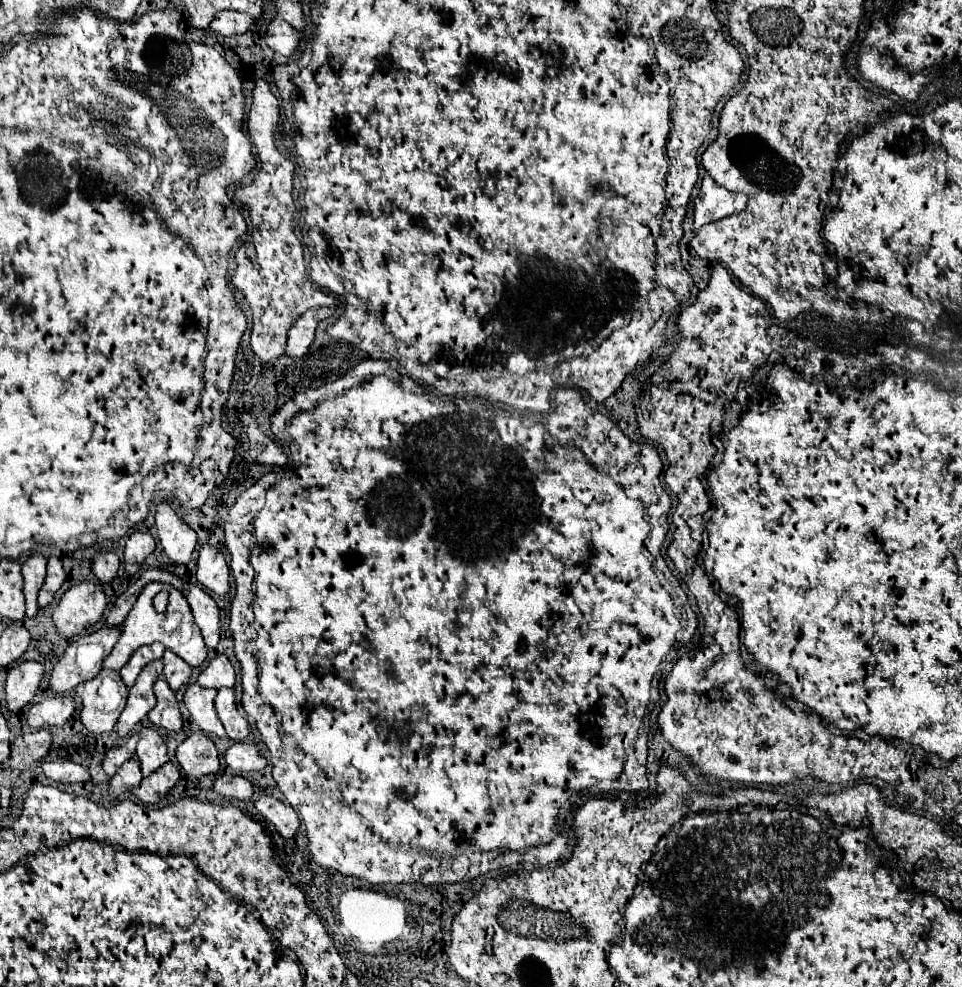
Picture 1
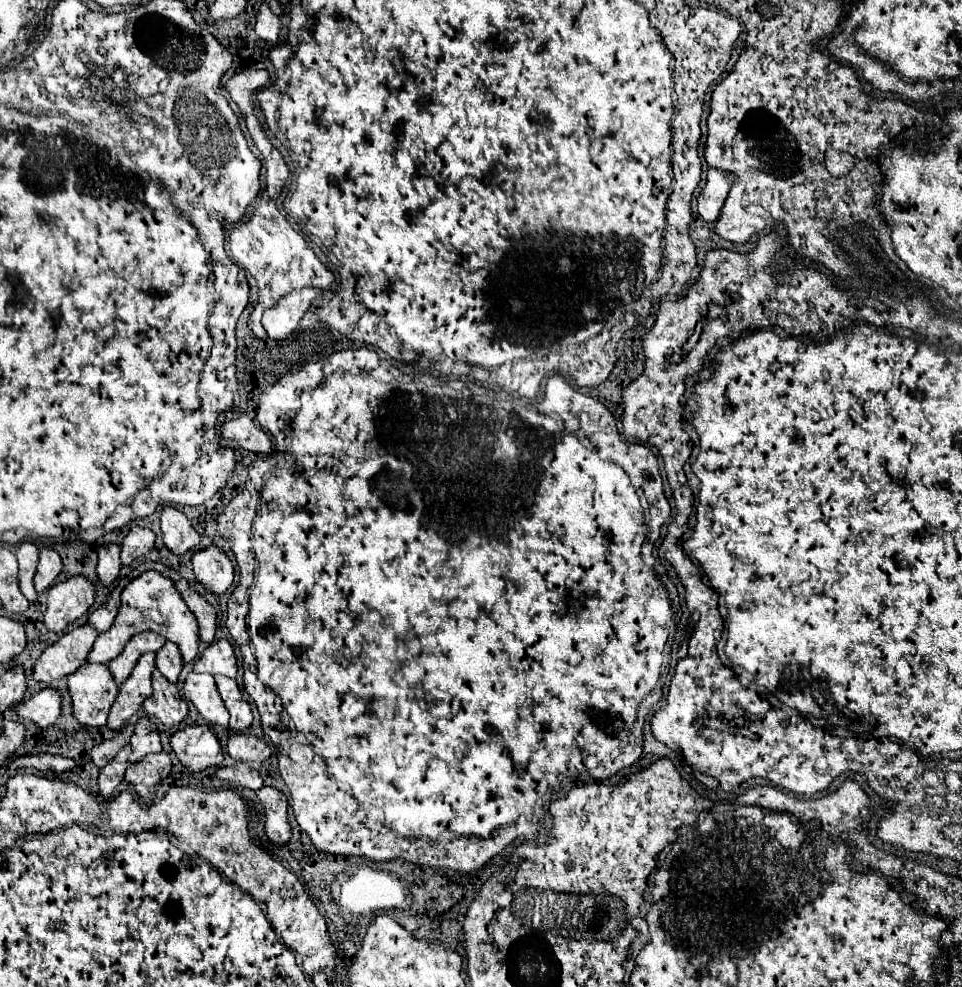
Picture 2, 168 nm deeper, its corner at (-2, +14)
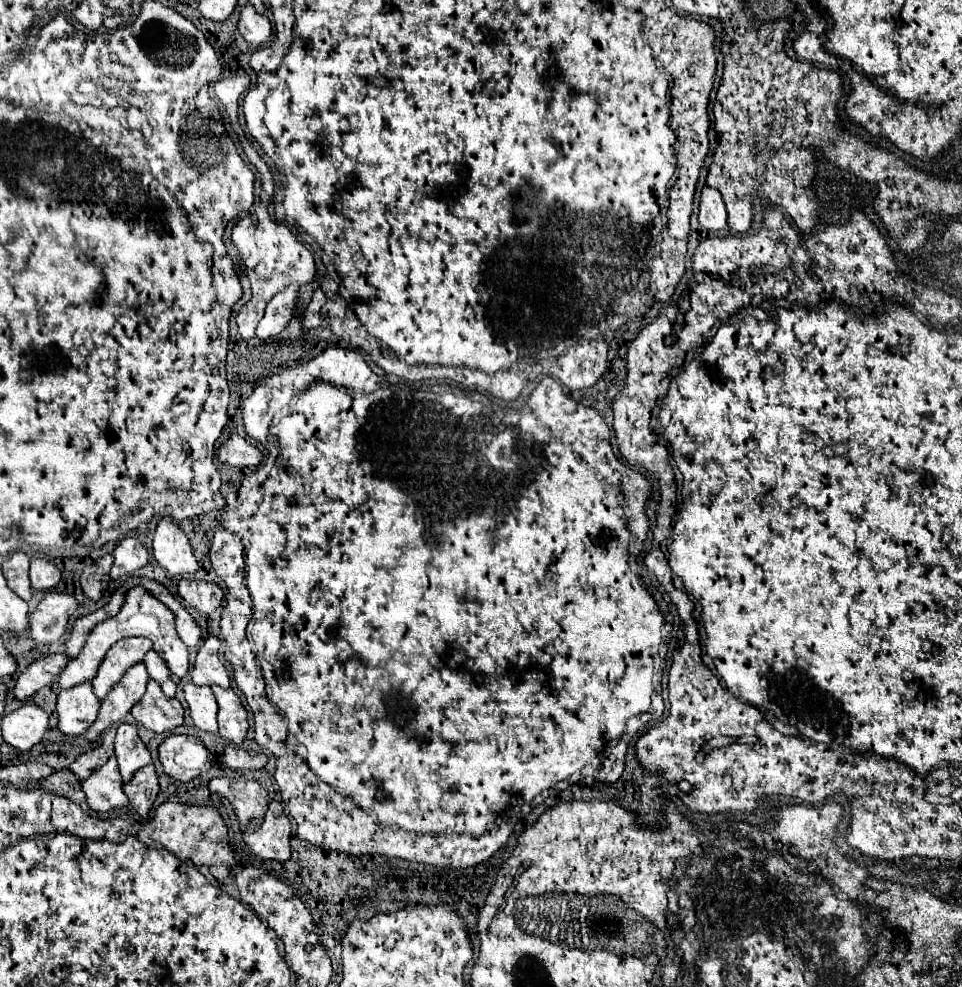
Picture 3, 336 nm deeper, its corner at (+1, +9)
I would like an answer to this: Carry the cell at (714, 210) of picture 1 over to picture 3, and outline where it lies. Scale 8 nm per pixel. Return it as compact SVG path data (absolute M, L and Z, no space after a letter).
M704 187L700 197L700 211L698 211L698 223L702 225L702 229L722 231L728 225L726 217L728 215L726 215L722 195L712 187Z

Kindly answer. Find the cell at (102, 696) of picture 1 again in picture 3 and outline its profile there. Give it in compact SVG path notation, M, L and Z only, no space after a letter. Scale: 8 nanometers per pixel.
M82 683L72 689L60 691L56 703L58 731L70 737L82 735L96 721L98 709L100 709L100 701L92 693L90 683Z

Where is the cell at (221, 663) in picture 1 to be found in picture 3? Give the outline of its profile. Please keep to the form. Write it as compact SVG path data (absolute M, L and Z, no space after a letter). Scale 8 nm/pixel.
M208 635L196 655L196 663L194 663L194 671L192 671L194 685L208 685L208 687L220 685L224 689L230 687L230 677L218 657L218 647L220 647L218 637Z

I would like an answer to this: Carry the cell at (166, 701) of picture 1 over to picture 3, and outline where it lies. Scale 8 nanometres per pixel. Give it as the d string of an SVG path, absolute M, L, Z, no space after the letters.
M148 681L144 697L132 707L132 717L148 731L164 733L184 723L184 707L178 699L170 699L162 693L156 681Z

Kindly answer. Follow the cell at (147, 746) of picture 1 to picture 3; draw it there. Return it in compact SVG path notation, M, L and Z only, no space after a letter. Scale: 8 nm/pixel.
M130 723L118 725L116 739L114 739L114 755L118 759L118 769L120 769L124 783L128 783L132 779L134 771L142 769L144 765L148 765L152 761L150 751L140 741L136 727Z

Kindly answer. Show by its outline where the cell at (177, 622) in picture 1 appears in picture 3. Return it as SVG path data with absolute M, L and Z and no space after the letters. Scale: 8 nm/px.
M134 587L134 589L128 591L126 601L124 601L120 613L118 613L116 617L112 617L112 619L102 621L100 625L96 625L96 627L90 631L90 635L88 635L84 647L80 649L80 655L74 657L74 659L66 665L64 673L60 673L60 681L58 681L60 689L70 689L70 687L76 687L76 685L80 685L80 683L84 683L84 681L90 681L90 679L96 675L96 669L100 667L100 661L104 659L106 651L108 651L116 641L120 641L120 639L124 639L124 637L148 637L148 639L154 643L152 649L166 661L168 669L170 669L176 677L182 679L182 677L188 673L188 647L180 641L180 637L178 637L178 633L176 633L174 615L166 609L164 603L160 603L156 597L152 597L146 589Z

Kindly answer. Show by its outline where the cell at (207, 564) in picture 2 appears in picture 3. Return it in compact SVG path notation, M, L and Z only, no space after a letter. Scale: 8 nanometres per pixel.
M180 579L178 595L190 609L194 609L196 613L206 615L206 617L210 613L214 613L216 609L220 609L220 603L222 603L222 597L224 597L224 593L218 585L196 583L196 581L190 581L190 579Z

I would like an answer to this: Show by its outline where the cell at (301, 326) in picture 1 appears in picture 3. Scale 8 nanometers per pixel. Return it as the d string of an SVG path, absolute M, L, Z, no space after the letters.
M288 285L286 289L276 293L268 301L264 317L260 319L260 323L256 327L258 339L268 339L268 337L282 333L282 329L288 325L288 321L292 317L296 297L298 297L298 285Z

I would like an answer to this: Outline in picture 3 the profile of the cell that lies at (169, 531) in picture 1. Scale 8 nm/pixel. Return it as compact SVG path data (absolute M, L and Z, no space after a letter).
M162 519L152 541L154 561L170 575L192 575L198 569L192 545L184 531L170 519Z

